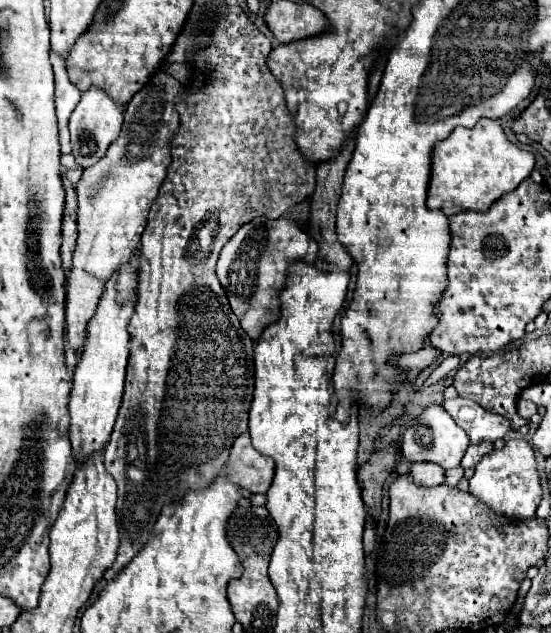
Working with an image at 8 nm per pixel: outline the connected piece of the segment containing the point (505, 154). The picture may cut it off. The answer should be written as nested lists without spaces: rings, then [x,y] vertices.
[[[480,120],[474,128],[456,128],[446,140],[438,142],[434,146],[432,156],[432,178],[430,178],[430,190],[428,190],[428,208],[440,208],[446,216],[462,212],[462,210],[474,210],[474,212],[486,212],[494,200],[502,198],[508,192],[514,192],[518,184],[526,178],[530,178],[530,172],[534,168],[534,154],[528,150],[518,148],[512,144],[498,120]]]

